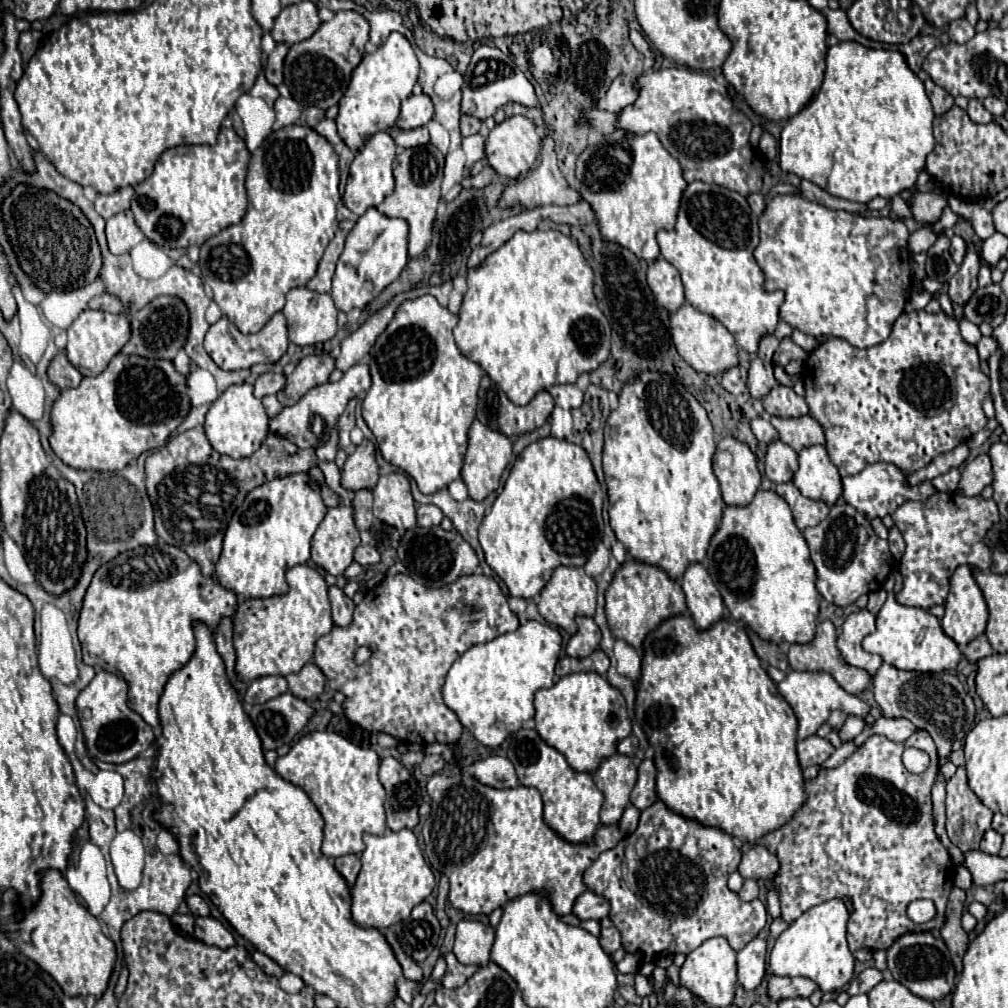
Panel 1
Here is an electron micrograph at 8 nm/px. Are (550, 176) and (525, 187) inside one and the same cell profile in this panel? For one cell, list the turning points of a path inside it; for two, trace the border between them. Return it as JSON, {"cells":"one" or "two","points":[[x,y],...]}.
{"cells":"one","points":[[537,182]]}

